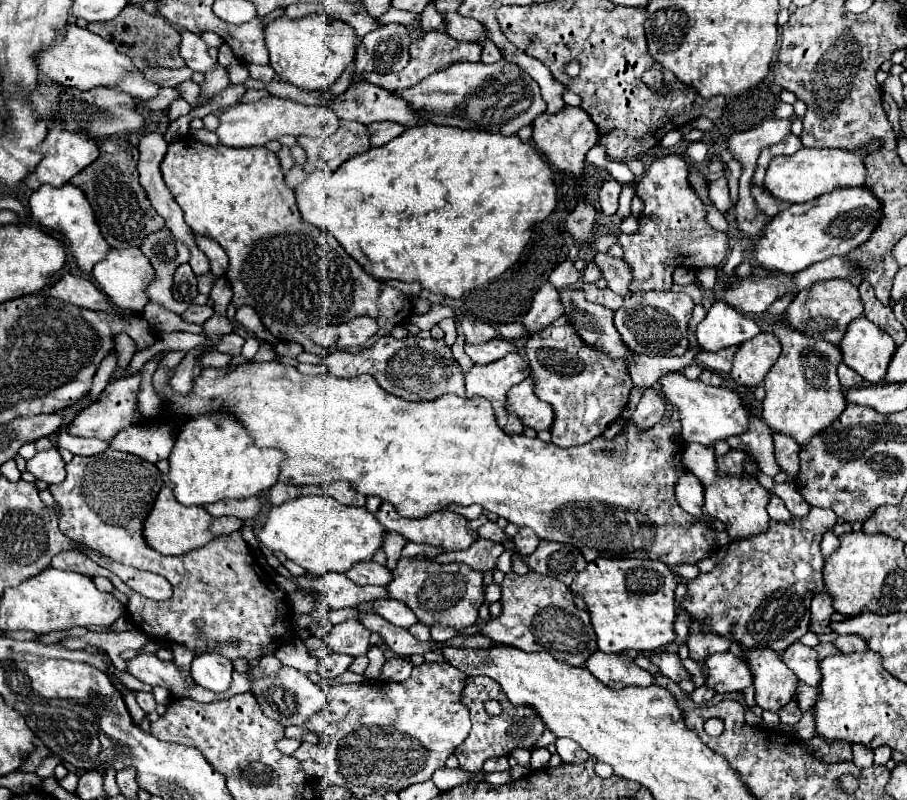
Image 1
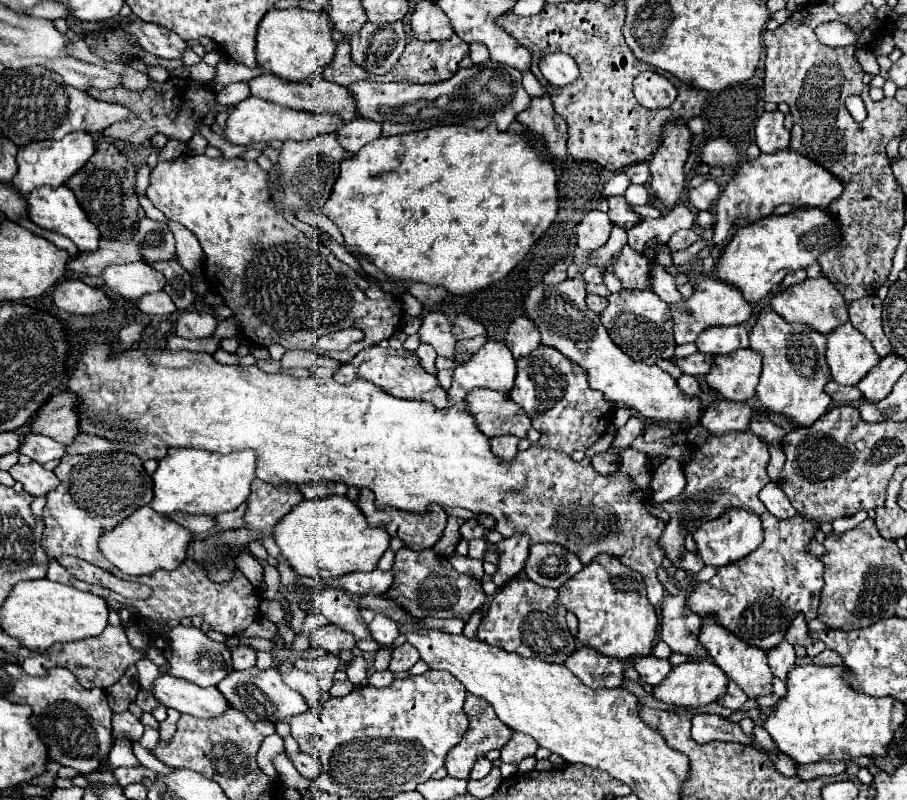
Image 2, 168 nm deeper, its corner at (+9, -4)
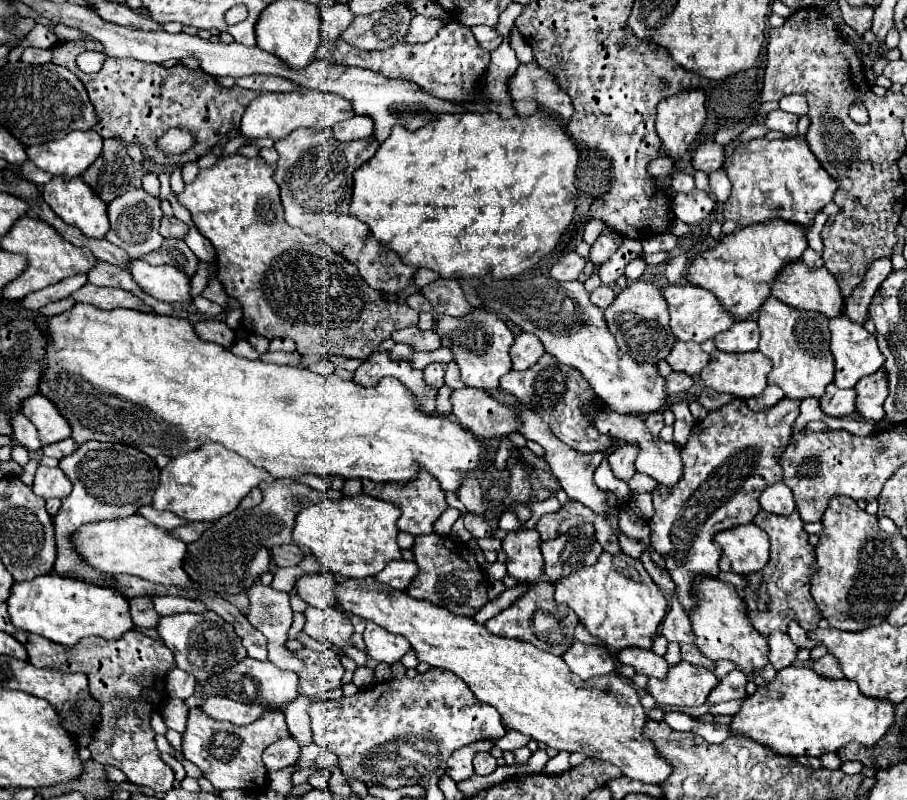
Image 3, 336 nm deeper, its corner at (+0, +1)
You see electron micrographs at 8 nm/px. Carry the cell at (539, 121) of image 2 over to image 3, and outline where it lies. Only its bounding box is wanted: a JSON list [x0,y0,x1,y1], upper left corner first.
[510,64,574,124]

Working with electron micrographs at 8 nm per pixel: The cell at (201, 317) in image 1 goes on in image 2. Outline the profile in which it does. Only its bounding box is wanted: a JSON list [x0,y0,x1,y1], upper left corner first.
[175,311,217,339]

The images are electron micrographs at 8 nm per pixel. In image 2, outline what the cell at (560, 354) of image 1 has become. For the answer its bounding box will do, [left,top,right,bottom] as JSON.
[509,345,615,455]

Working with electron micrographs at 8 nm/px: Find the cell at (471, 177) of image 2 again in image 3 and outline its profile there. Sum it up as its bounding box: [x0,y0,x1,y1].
[350,112,578,280]

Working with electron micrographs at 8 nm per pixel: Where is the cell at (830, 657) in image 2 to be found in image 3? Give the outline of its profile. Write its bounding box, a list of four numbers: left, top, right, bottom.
[812,654,842,678]

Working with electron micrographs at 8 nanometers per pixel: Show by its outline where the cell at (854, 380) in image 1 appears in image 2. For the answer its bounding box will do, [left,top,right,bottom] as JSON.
[825,381,861,405]

